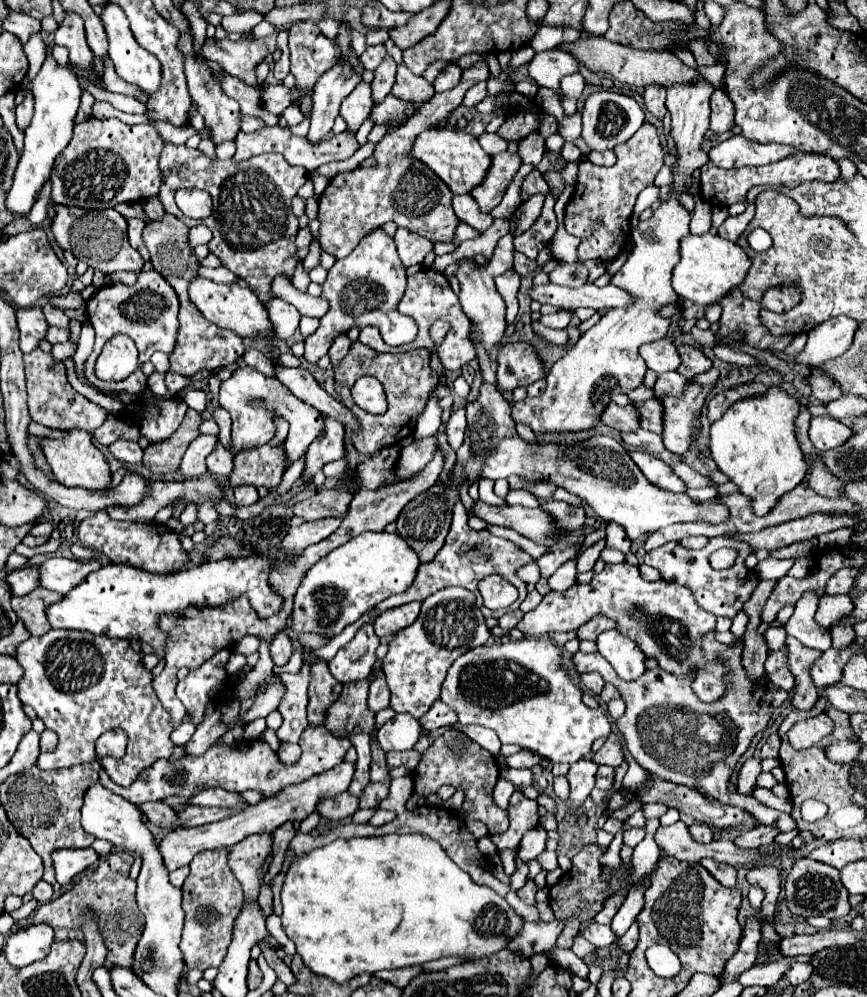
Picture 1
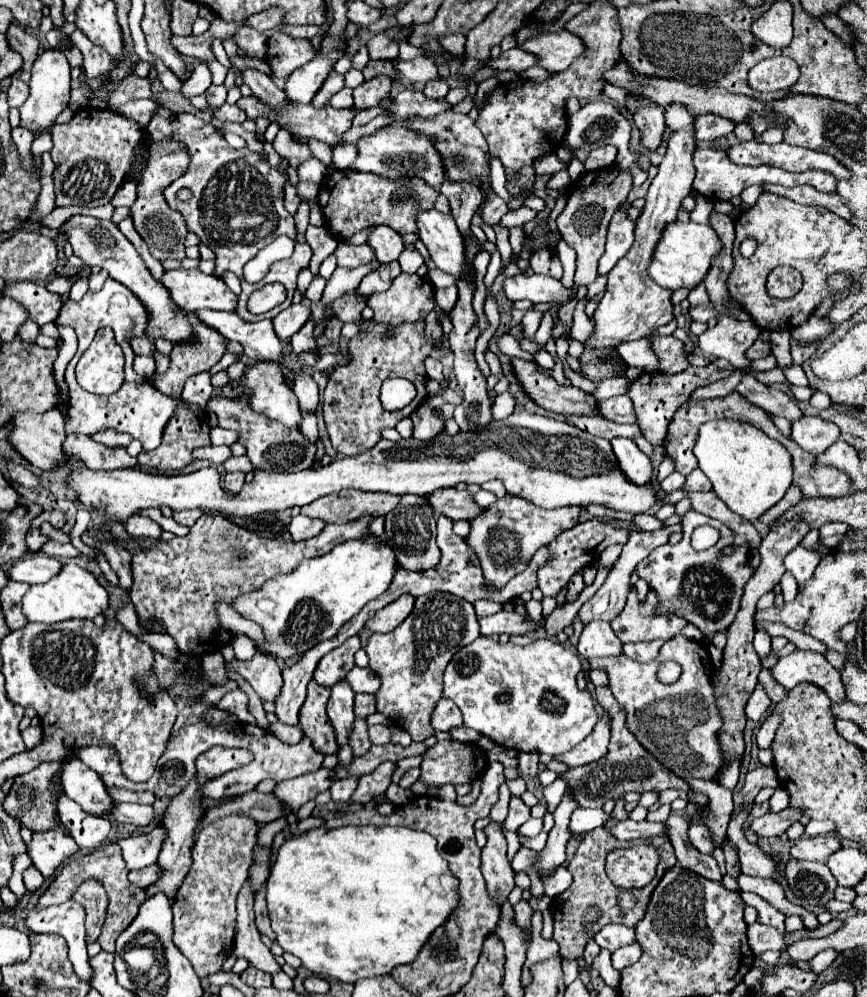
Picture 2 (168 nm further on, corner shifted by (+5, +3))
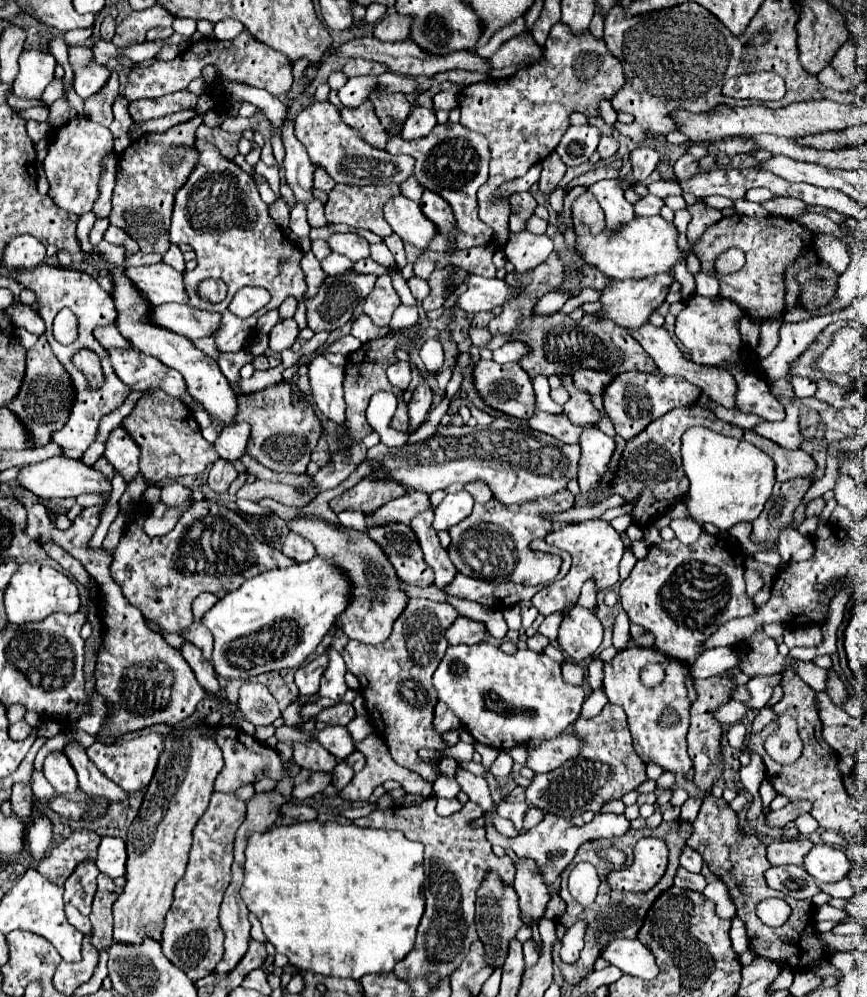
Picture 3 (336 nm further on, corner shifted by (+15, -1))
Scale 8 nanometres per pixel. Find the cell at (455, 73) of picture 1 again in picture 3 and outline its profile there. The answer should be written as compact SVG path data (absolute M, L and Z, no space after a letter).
M417 105L415 109L411 109L405 125L403 125L403 135L407 139L417 139L417 137L425 137L433 125L437 123L435 113L431 109L425 109L421 105Z

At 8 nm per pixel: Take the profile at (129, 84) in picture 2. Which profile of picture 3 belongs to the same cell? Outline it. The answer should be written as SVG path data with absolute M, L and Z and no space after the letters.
M123 97L116 98L112 105L114 120L109 129L114 137L113 151L117 154L121 154L131 144L128 131L134 121L127 108L127 99Z

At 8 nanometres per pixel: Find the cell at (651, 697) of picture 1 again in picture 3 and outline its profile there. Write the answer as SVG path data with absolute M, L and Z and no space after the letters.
M635 647L635 649L619 651L613 657L613 661L603 663L605 667L603 691L609 703L619 705L627 713L627 723L633 737L635 753L645 763L655 763L665 771L687 775L693 769L693 761L687 753L687 731L689 731L689 709L691 709L691 701L687 697L687 685L685 685L687 665L679 659L669 661L667 677L663 685L657 689L647 689L639 681L639 671L651 661L665 663L669 661L669 655L655 651L653 647Z

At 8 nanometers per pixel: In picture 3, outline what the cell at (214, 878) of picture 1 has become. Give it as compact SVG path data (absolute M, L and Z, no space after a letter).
M213 793L211 803L197 827L193 829L193 847L185 877L175 885L175 899L165 917L161 945L165 957L173 961L191 981L199 981L215 971L223 957L223 929L219 925L219 907L223 893L231 881L233 839L245 821L247 805L235 799L233 793Z

